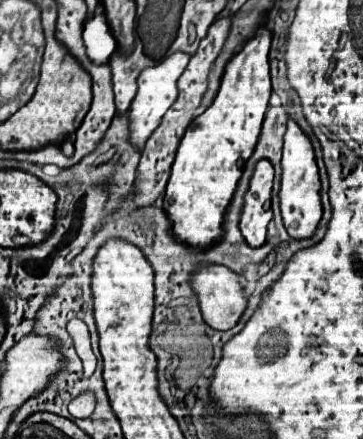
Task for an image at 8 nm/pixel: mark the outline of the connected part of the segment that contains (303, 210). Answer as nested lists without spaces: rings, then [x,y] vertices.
[[[290,119],[284,135],[284,155],[282,155],[282,187],[280,187],[280,209],[288,235],[292,239],[308,239],[316,233],[322,219],[320,201],[320,175],[314,159],[314,149],[310,139],[302,129]]]

